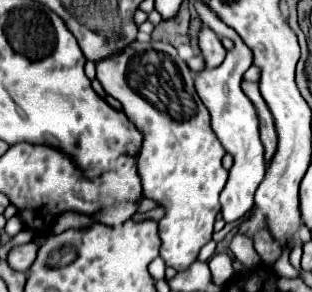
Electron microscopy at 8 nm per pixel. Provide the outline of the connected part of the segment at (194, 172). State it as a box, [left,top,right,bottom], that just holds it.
[95,42,227,272]

